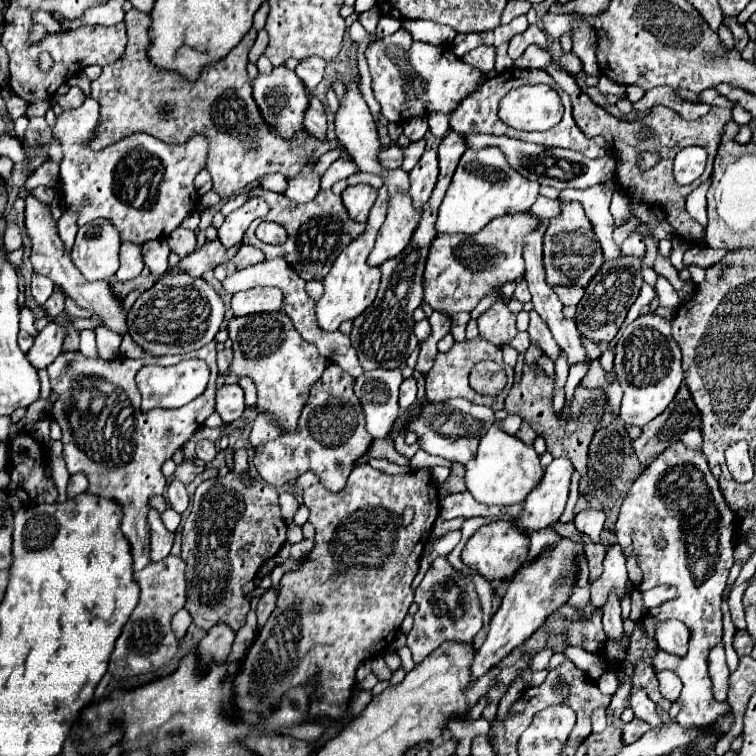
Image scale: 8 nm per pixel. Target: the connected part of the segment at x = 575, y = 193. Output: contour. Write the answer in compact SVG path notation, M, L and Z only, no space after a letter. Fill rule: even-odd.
M603 184L603 188L585 188L585 190L565 188L559 192L559 200L583 204L585 216L593 224L593 232L601 244L605 260L617 258L621 254L621 250L613 242L613 228L615 226L613 226L613 216L609 212L611 196L613 196L613 192L605 184Z

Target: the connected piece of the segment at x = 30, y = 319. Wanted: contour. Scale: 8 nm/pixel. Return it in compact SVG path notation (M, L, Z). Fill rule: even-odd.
M24 305L20 309L20 321L19 321L20 329L31 334L31 336L33 337L37 336L38 331L34 327L34 321L35 317L32 311Z

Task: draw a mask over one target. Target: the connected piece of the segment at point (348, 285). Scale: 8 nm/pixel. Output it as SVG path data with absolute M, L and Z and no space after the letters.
M381 186L378 190L379 196L369 212L369 220L367 220L367 228L361 236L357 236L347 248L343 248L343 252L337 256L337 260L333 262L327 278L323 280L325 286L325 294L321 300L315 302L315 312L317 312L317 322L323 330L333 332L339 328L339 324L343 320L353 320L357 318L367 306L371 306L371 302L377 296L377 288L379 288L379 278L381 278L381 270L375 266L367 264L367 256L375 246L375 238L377 232L383 224L387 215L387 188Z

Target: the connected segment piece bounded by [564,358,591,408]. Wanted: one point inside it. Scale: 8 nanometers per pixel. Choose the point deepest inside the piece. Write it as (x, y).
(576, 372)

